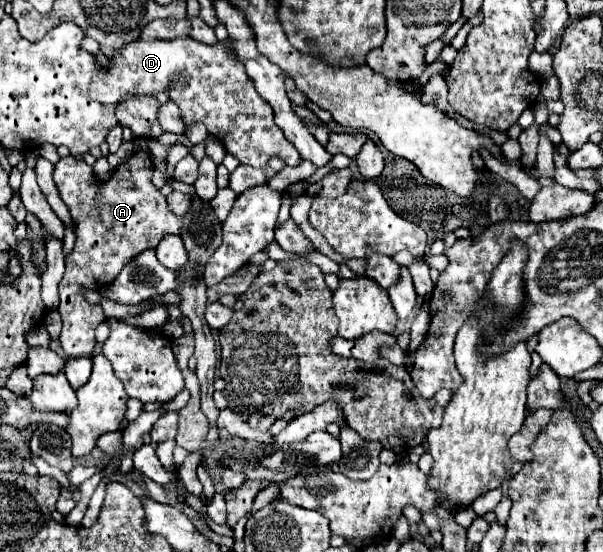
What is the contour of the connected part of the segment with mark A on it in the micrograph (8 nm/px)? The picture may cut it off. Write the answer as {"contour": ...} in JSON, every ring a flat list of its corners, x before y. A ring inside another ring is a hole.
{"contour":[[142,151,134,153,126,163,118,165,112,177,104,181,100,187,95,183,92,167,72,156,61,158,54,165,53,180,76,225,76,245,72,253,66,257,66,273,59,284,59,314,64,321,60,345,68,357,84,357,84,355,90,357,96,345,94,331,102,321,106,321,106,317,98,305,90,305,86,301,82,290,102,289,110,285,118,277,122,267,130,263,136,255,140,255,146,249,156,249,158,241,162,241,166,235,180,235,182,217,174,215,166,207,166,197,152,185,152,159]]}

